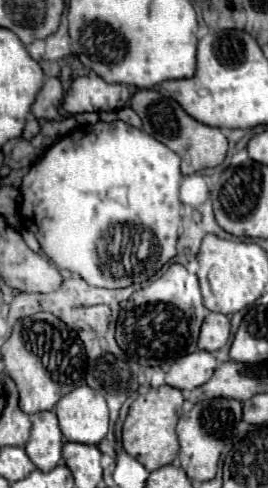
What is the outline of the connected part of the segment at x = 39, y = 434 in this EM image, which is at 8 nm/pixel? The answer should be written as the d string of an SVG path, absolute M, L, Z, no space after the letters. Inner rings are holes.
M52 410L30 414L32 434L26 444L26 454L42 472L50 472L62 458L62 432Z

